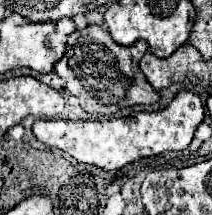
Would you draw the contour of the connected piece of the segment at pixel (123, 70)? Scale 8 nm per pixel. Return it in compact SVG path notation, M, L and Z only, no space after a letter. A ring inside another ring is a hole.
M90 24L84 32L86 34L82 36L82 32L76 30L68 36L66 54L54 64L54 72L64 80L66 90L80 100L80 106L86 112L110 116L126 106L156 104L160 100L160 94L138 68L140 58L148 50L146 40L138 40L132 46L120 46L102 26L96 24Z

